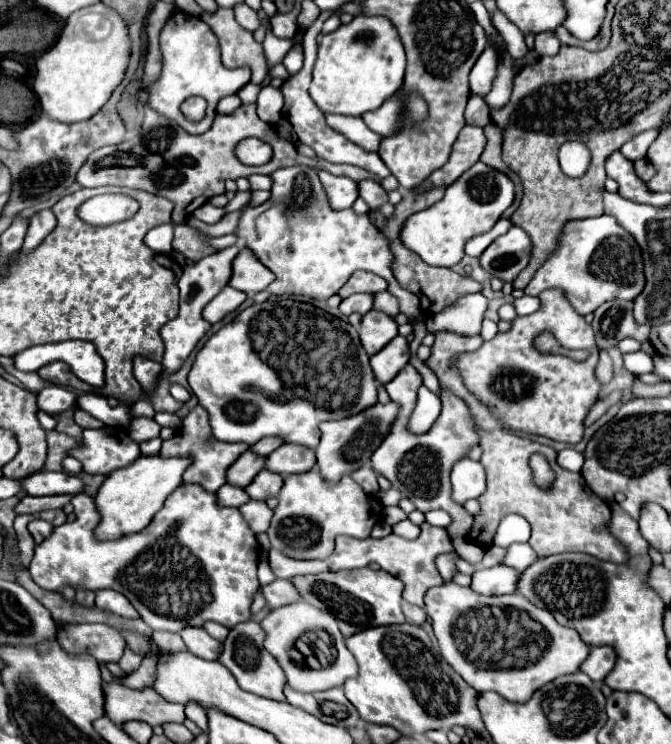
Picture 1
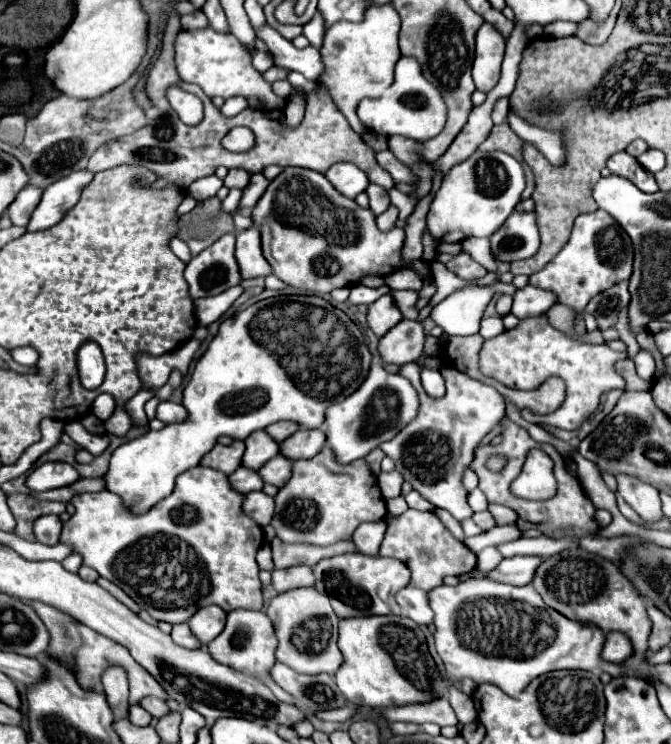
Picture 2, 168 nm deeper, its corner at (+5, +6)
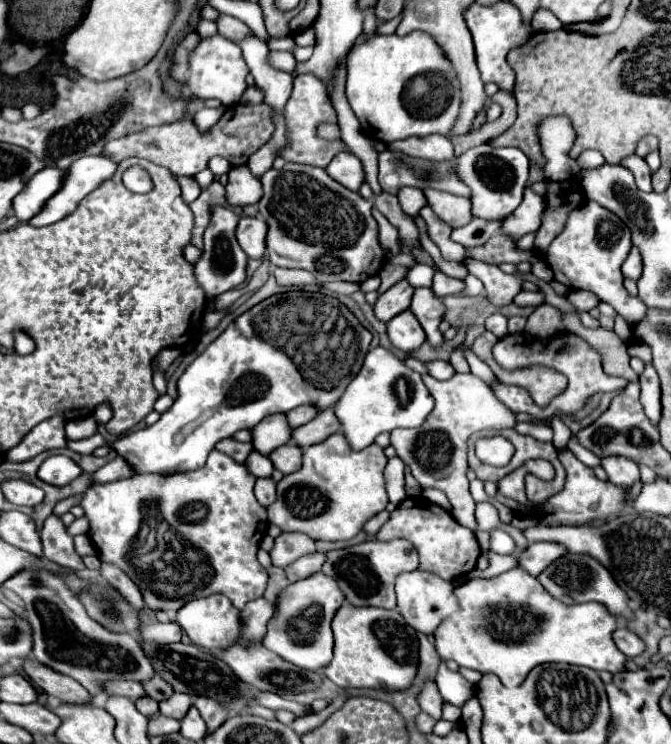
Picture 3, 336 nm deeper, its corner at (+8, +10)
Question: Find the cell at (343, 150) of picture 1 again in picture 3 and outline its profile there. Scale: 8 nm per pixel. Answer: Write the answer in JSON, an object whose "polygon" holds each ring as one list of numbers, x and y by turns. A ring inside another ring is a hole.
{"polygon":[[385,149,385,151,379,155,379,183,381,183,381,189,383,189,383,191,393,193,393,195,395,195,401,187,409,185,409,187,417,187,417,189,431,187,431,189,439,189,439,191,453,193,453,195,469,197,467,185,463,185,463,183,455,177,455,165,453,165,453,161,431,163,431,161,415,159,415,157,409,157,409,155,397,153,397,151,389,151,389,149]]}

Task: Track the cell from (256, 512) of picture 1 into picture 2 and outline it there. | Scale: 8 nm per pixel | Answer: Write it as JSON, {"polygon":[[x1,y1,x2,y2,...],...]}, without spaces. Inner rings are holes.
{"polygon":[[254,491,246,495,244,501,244,511,258,523,258,525,268,525,272,515,274,515,274,497,266,495,264,491]]}

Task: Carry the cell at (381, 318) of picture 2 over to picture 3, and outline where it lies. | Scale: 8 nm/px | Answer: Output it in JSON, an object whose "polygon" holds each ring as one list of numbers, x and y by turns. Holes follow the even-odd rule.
{"polygon":[[407,281,395,283,391,289,387,289,383,295,377,297,377,301,373,305,375,317,379,321,383,321,383,323,391,321,395,315,399,315,405,309,409,309,411,295,413,295,413,287]]}

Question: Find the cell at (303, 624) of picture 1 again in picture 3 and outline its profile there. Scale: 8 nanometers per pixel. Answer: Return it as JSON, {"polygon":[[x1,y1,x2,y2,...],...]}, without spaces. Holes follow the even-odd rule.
{"polygon":[[315,573,313,577,287,585,277,597,277,611,267,625,267,635,263,639,263,645,301,669,319,671,327,667,333,659,331,619,343,603,345,597,339,591,337,583,323,573]]}

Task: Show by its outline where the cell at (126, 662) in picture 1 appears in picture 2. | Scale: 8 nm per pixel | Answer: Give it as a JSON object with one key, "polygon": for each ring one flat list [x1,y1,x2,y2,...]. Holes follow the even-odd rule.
{"polygon":[[108,667,106,675,102,675,102,687,112,711,124,719,128,717,130,701,128,701,128,677,120,667]]}

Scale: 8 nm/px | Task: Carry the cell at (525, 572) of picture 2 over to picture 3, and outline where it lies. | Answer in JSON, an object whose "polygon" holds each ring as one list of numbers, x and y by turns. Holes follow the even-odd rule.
{"polygon":[[531,543,519,553,519,567,537,577,547,565,551,565,565,553,565,547,557,543]]}

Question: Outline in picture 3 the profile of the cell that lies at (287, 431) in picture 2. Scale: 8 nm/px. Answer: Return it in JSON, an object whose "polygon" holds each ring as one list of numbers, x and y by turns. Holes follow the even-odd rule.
{"polygon":[[303,405,287,413,287,423,291,425,291,429,295,429,295,427,301,427,303,423,309,423,315,415,317,415,317,409,313,405]]}

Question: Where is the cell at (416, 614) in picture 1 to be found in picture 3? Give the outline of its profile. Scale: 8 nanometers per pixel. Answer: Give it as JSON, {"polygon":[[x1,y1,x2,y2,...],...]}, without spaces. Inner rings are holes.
{"polygon":[[419,569,413,571,413,573,401,573,397,577,395,591,397,591,397,609,399,609,399,613,405,617,405,621,413,629,417,629,425,635,433,633,445,617,459,611,459,605,457,605,455,595,453,595,453,585,449,581,443,581,435,573,427,573,427,571,419,571]]}

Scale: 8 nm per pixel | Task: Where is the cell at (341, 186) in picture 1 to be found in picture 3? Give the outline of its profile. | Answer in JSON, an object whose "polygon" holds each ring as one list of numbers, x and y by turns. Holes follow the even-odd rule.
{"polygon":[[339,153,329,165,327,165,327,173,341,183,343,187,357,191,359,185,363,185,365,181,365,173,363,173,363,163,353,155,353,153]]}

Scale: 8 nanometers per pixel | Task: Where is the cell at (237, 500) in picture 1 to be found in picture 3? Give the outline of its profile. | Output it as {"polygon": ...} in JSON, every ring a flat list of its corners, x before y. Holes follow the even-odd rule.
{"polygon":[[253,451,253,453,247,457,245,467,247,467,247,471,249,471,253,477,271,477,271,473,273,473,273,463,271,463,271,459,265,457,265,455,261,455,261,453,257,453,257,451]]}

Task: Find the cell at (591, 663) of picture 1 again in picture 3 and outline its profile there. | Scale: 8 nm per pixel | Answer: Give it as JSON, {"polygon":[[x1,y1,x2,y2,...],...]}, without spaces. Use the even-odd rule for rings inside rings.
{"polygon":[[619,627,613,633,613,641,615,641,617,649,621,653,625,653,629,659,633,659,635,655,639,655,639,653,645,651,645,643,635,633,631,633,627,627]]}

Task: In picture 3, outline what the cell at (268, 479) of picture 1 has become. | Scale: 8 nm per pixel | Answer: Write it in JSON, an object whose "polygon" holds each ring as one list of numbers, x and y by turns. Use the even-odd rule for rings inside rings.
{"polygon":[[287,443,271,453,271,461,273,461,275,469,281,471,283,475,295,473,295,469,301,467,301,449,293,443]]}

